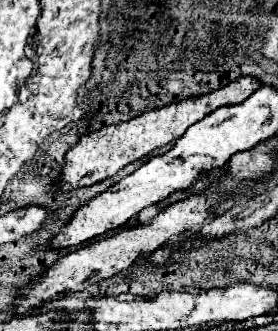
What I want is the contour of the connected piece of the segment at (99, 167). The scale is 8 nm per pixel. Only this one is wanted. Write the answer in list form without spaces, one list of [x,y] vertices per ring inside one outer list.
[[[238,78],[236,82],[224,86],[216,92],[210,92],[210,94],[204,94],[204,96],[198,96],[198,98],[188,98],[188,100],[182,100],[178,104],[170,104],[170,106],[164,106],[164,108],[158,108],[158,110],[150,110],[150,112],[144,112],[130,122],[104,126],[96,132],[84,134],[76,142],[76,146],[70,148],[64,156],[64,166],[60,170],[60,182],[56,186],[56,192],[70,192],[70,190],[80,188],[80,186],[92,186],[92,184],[102,182],[108,176],[114,176],[126,164],[148,156],[152,150],[156,150],[156,148],[160,148],[160,146],[164,146],[172,140],[178,140],[186,132],[188,126],[202,120],[204,116],[208,116],[216,108],[228,106],[228,104],[240,104],[242,100],[246,100],[258,88],[260,88],[258,80],[256,82],[250,80],[246,84],[244,78]]]

